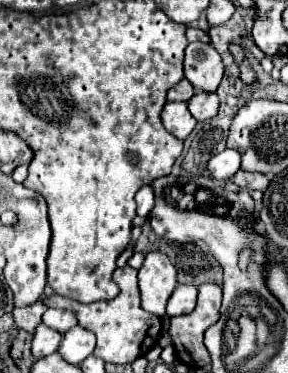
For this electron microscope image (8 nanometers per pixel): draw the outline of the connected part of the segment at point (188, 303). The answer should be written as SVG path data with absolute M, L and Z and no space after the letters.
M178 285L168 301L168 315L178 317L178 315L186 315L186 313L194 311L196 295L198 295L198 291L194 285Z

